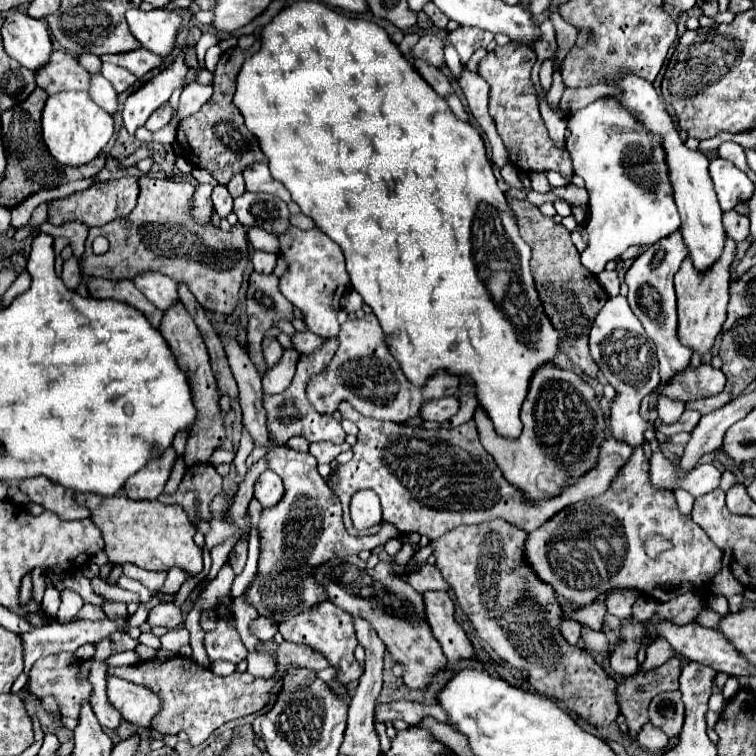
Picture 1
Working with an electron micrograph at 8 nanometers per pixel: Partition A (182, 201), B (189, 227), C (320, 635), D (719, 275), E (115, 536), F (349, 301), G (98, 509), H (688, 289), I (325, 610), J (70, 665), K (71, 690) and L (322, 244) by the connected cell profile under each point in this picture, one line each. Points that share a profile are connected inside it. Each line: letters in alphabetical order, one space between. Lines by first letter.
A B
C I
D H
E G
F
J K
L

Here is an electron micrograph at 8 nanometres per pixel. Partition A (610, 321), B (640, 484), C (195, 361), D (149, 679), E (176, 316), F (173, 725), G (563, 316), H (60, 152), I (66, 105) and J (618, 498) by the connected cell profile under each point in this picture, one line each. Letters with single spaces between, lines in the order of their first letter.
A
B J
C E
D F
G
H I

